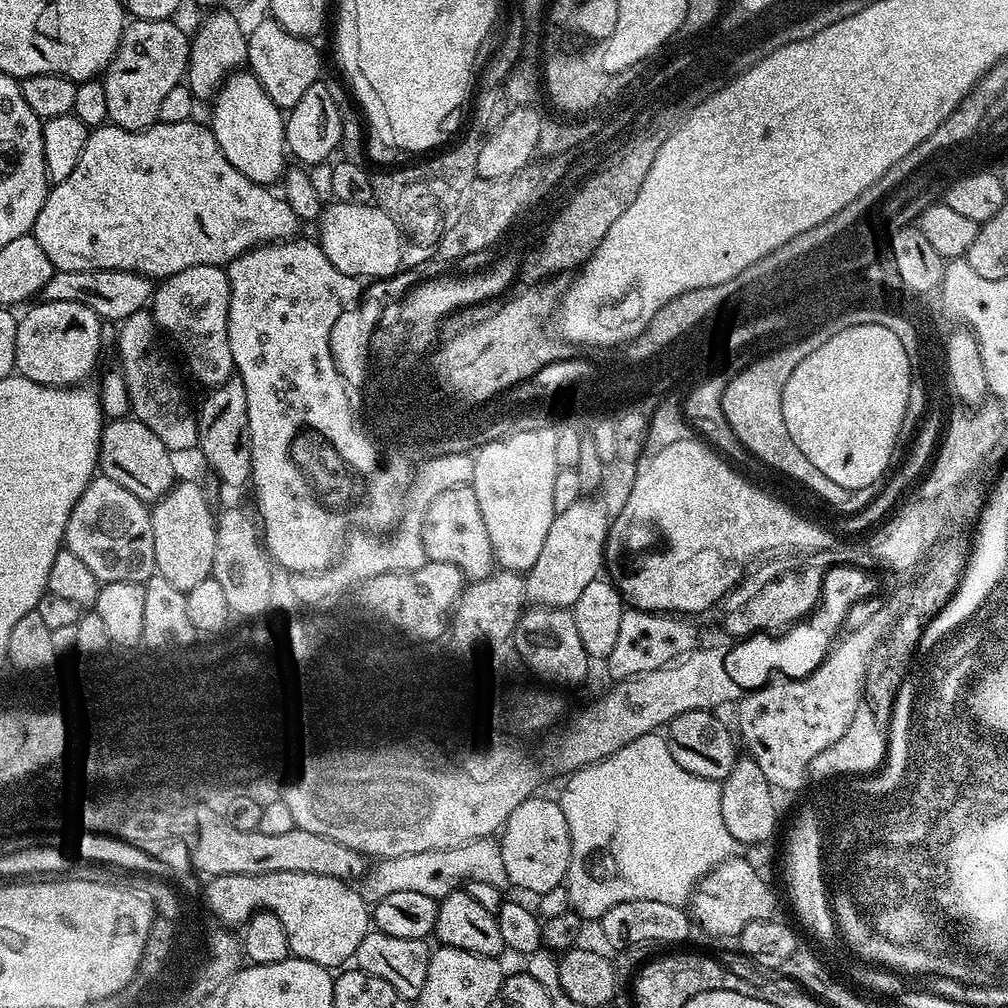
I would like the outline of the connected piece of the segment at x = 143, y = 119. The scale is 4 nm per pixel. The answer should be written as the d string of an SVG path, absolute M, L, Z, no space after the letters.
M129 19L118 50L102 73L108 120L131 132L143 132L158 121L158 109L169 90L185 79L188 71L189 33L171 20Z

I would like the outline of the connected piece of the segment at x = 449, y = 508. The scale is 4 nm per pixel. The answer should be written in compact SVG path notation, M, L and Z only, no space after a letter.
M471 486L442 490L442 494L430 502L430 510L424 515L422 542L429 561L453 564L469 581L485 580L494 571L490 537Z

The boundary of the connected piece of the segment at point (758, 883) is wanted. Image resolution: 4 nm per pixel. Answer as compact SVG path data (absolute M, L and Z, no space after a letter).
M744 858L725 860L717 868L707 872L692 889L691 919L699 927L701 924L712 936L735 937L750 922L770 920L777 915L776 896L770 889L770 884L758 878Z

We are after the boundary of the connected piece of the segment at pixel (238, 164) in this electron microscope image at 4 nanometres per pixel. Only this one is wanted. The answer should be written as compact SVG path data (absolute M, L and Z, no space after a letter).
M241 70L225 78L223 86L216 91L210 107L212 107L210 127L222 154L226 154L226 162L230 162L230 166L234 166L234 170L246 174L246 178L250 178L255 184L275 185L275 180L277 183L286 171L286 164L284 164L284 156L286 157L284 121L286 116L282 109L274 102L270 102L270 94L266 94L266 90L262 90L254 73L251 70Z

